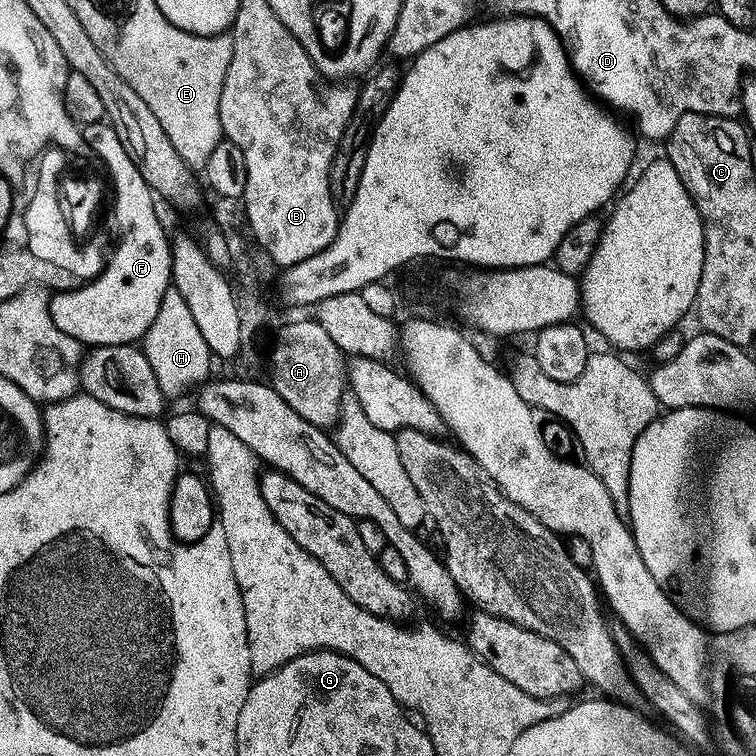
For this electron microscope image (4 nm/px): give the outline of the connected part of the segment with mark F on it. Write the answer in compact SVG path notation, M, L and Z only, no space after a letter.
M111 124L83 125L84 143L87 151L97 152L108 176L112 179L112 188L116 191L116 220L120 223L120 241L111 249L104 267L96 276L89 279L80 288L72 292L57 292L49 299L48 313L52 315L54 326L79 340L81 345L97 344L136 344L150 330L150 322L158 315L158 306L162 306L162 294L172 282L172 246L169 233L164 233L164 224L156 213L157 197L152 187L138 174L138 166L130 162L130 154L122 146L122 138L114 134Z

